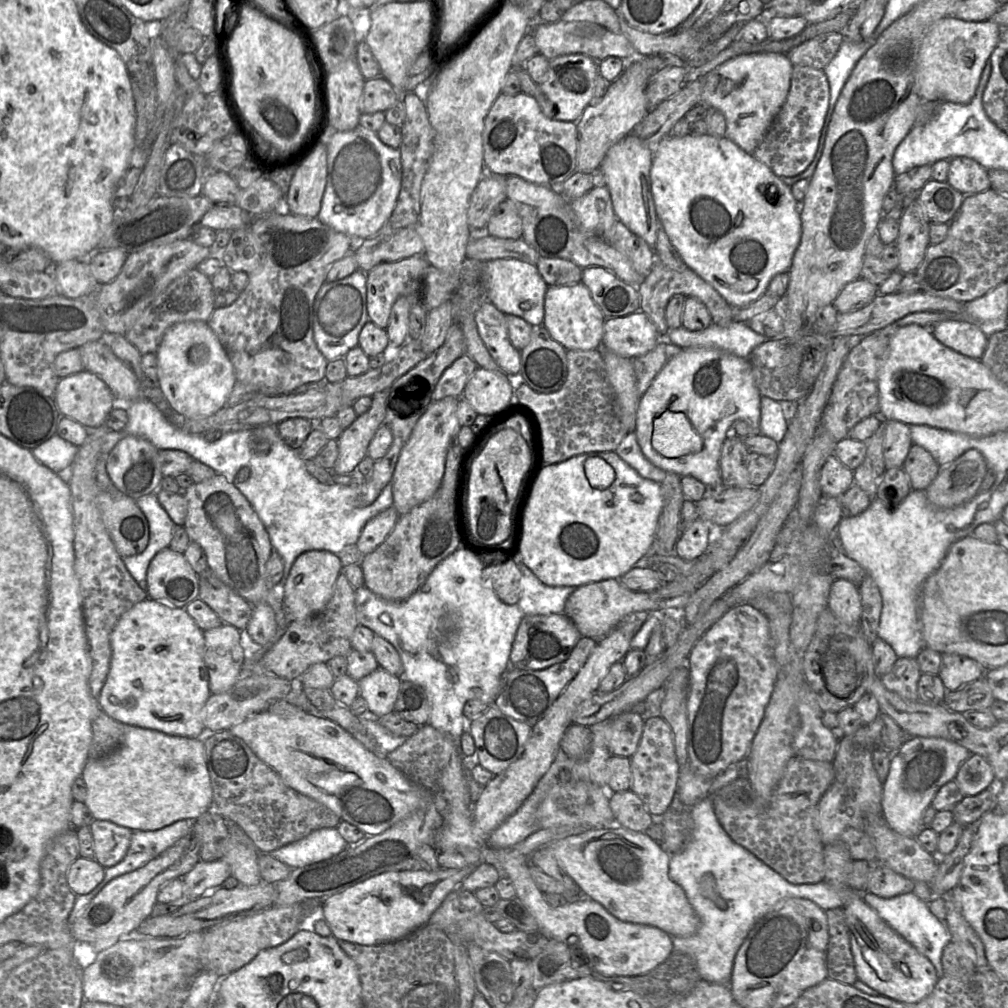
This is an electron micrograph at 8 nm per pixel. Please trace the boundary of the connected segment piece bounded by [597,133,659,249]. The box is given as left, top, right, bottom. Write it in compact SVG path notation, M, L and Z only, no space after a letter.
M630 133L609 148L597 171L609 189L617 220L654 249L659 221L651 192L652 158L650 146Z

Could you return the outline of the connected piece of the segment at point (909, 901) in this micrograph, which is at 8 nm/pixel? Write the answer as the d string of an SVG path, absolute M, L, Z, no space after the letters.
M870 892L856 893L863 894L864 902L873 908L882 920L933 964L938 979L944 975L941 957L945 946L950 941L950 933L945 922L939 920L931 913L928 903L919 899L913 892L891 898L882 898Z

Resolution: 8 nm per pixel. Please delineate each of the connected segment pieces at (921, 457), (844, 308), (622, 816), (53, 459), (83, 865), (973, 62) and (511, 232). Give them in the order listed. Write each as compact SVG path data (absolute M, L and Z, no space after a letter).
M913 444L904 461L903 469L908 475L912 489L925 490L941 467L927 449Z
M858 279L847 284L832 303L839 313L850 313L870 304L879 294L878 287L866 279Z
M633 791L609 794L609 804L615 818L615 825L636 832L644 832L653 823L651 814Z
M57 434L31 450L32 455L43 465L68 482L70 466L78 452L78 447L62 439Z
M78 857L68 869L67 884L76 897L86 895L102 881L104 870L95 859Z
M947 15L925 36L917 58L914 87L924 100L966 104L975 96L983 69L995 48L1001 27L990 19L969 21Z
M506 199L492 213L485 232L502 239L519 239L522 237L522 219L516 205Z

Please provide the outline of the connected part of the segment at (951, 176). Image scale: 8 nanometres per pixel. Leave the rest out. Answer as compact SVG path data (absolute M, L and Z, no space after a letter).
M967 157L949 160L947 183L963 195L971 195L990 189L988 170Z

